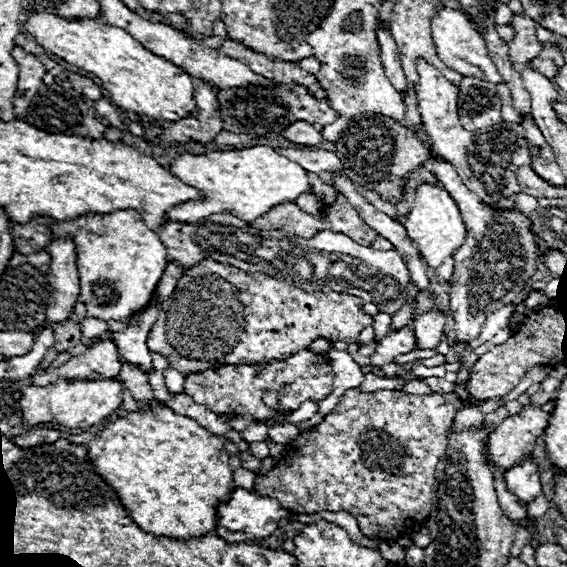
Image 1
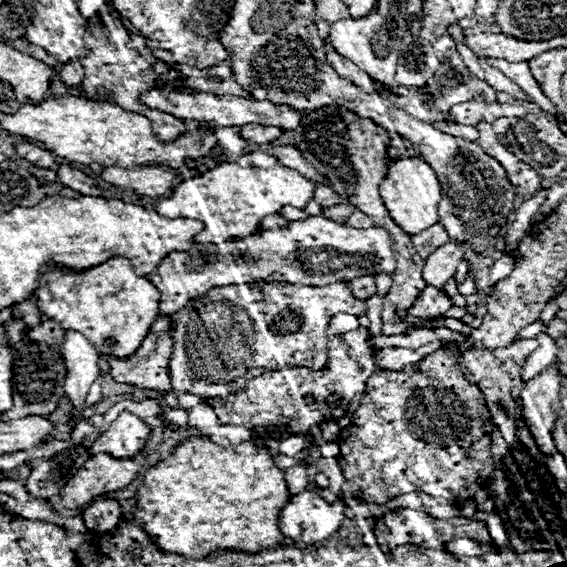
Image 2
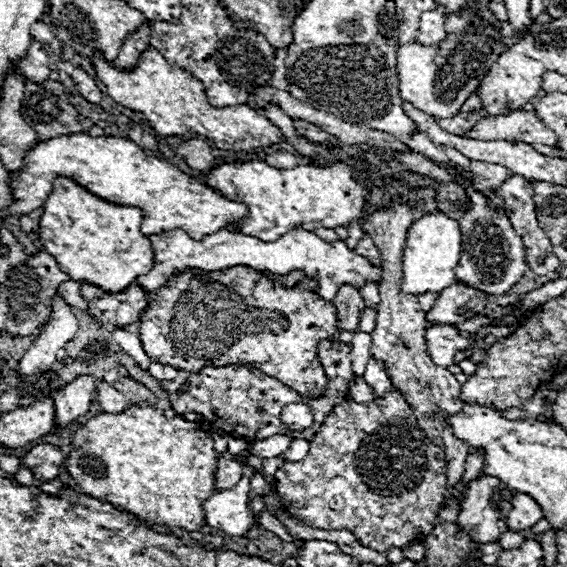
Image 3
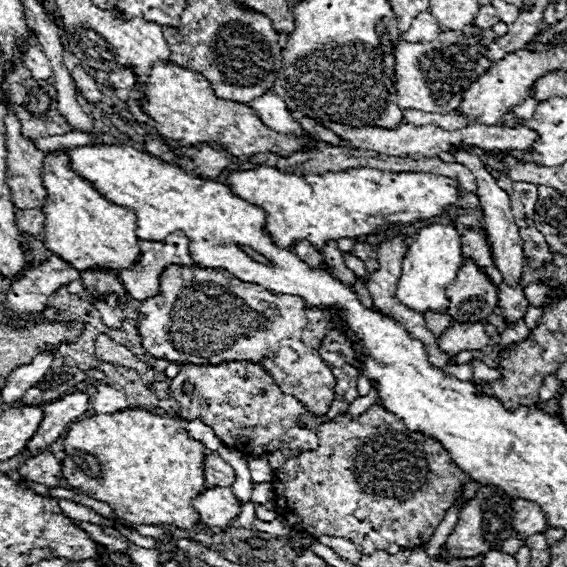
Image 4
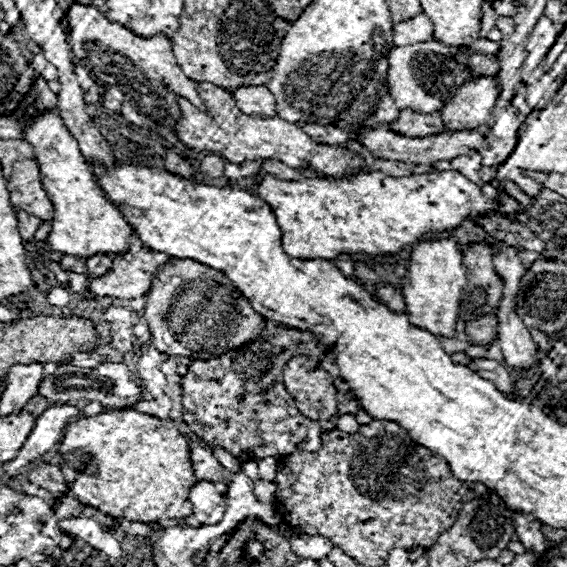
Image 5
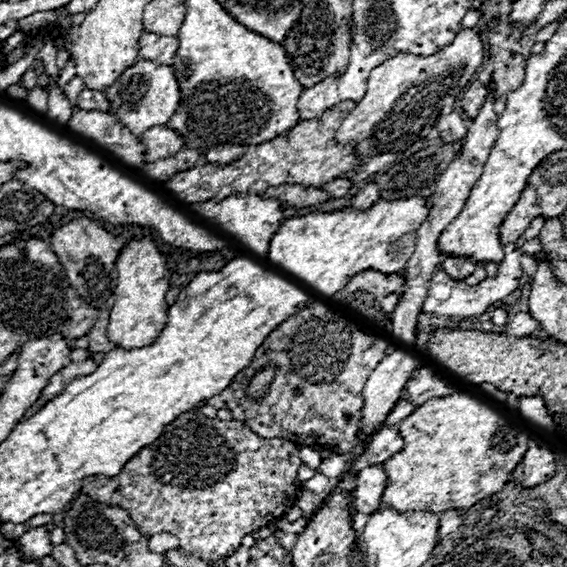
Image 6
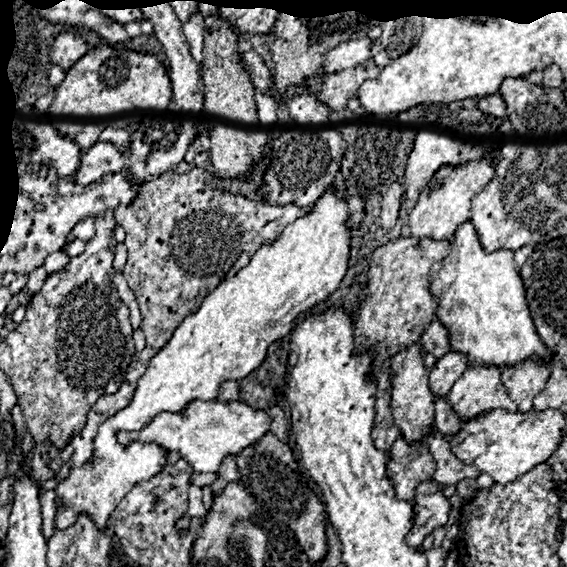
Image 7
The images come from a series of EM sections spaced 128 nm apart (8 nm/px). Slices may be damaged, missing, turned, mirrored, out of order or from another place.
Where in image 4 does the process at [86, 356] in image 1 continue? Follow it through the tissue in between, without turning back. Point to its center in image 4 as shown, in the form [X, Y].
[58, 416]

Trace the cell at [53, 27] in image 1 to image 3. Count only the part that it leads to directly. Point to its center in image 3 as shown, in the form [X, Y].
[175, 103]

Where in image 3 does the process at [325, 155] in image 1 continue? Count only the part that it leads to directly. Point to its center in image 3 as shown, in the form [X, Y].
[281, 159]

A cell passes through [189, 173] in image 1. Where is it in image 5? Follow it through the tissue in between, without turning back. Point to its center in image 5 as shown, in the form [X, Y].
[372, 213]

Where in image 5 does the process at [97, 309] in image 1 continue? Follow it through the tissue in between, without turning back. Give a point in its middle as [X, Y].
[85, 224]

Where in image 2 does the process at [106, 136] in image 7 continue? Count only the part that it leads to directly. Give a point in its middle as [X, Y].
[296, 475]

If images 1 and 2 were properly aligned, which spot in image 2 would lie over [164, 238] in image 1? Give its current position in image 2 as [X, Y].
[156, 276]

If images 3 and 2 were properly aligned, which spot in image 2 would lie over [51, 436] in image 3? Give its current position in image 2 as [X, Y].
[107, 498]

